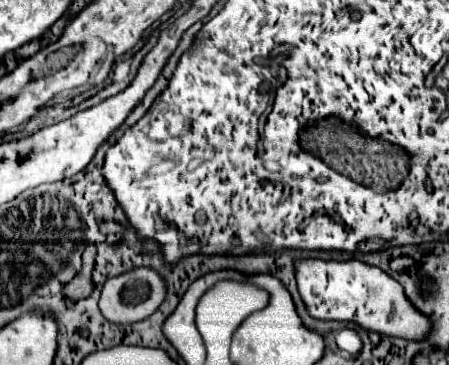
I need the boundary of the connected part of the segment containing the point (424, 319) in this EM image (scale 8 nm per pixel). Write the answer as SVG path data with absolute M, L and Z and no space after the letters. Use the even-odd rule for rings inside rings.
M300 260L296 266L296 280L306 310L316 320L354 322L368 332L396 336L412 342L422 342L432 332L432 320L414 308L406 298L402 286L376 266L358 260L324 262Z

